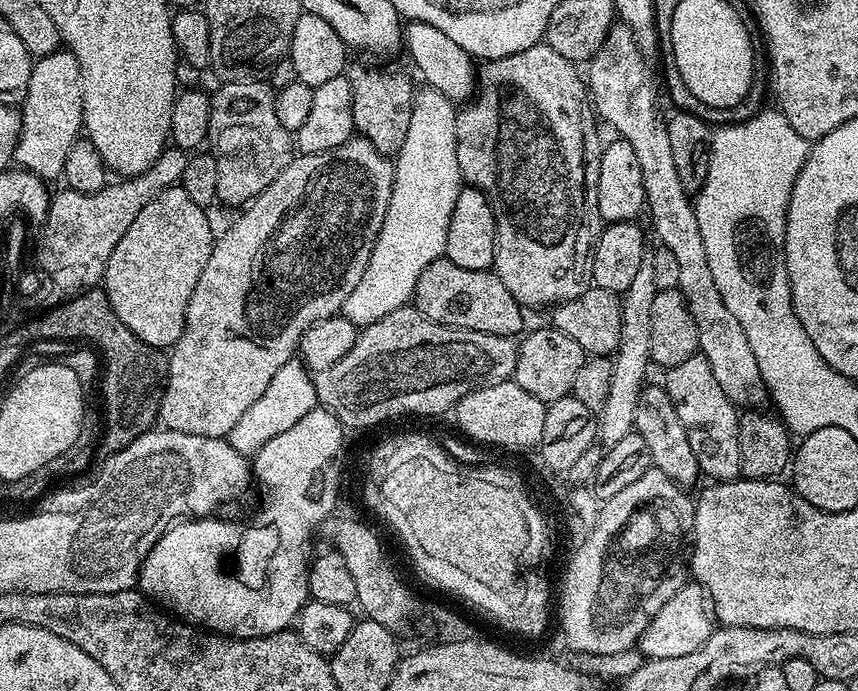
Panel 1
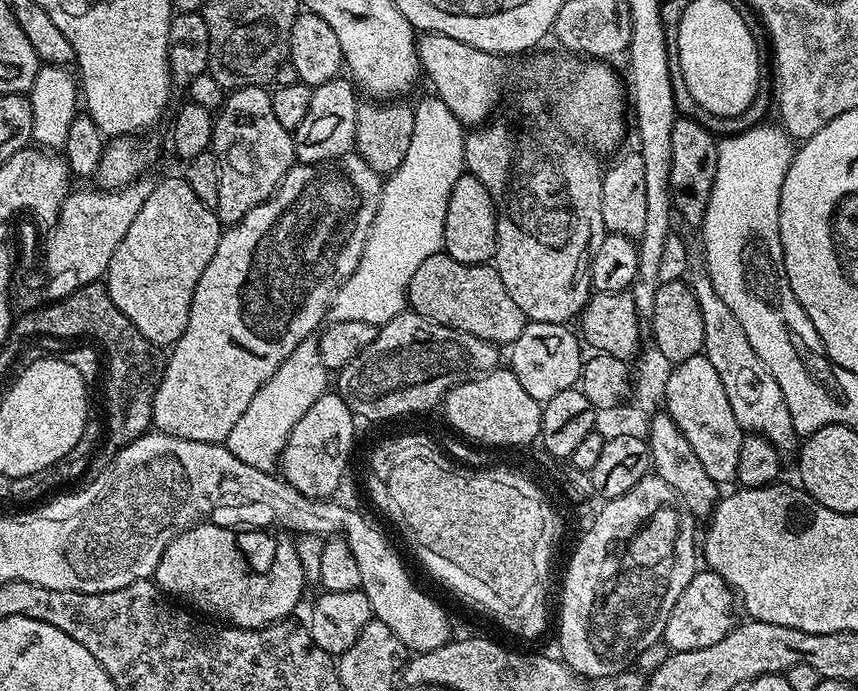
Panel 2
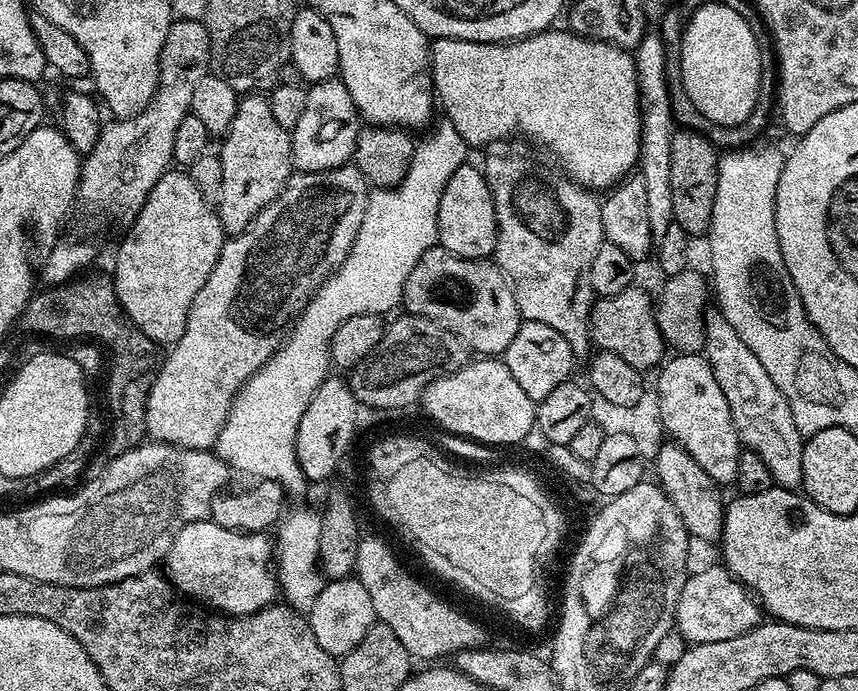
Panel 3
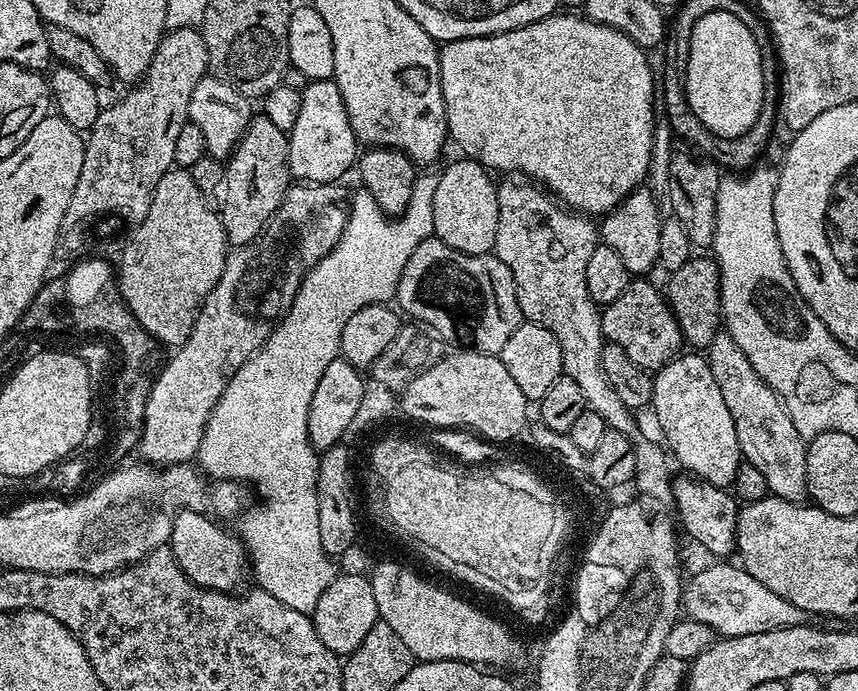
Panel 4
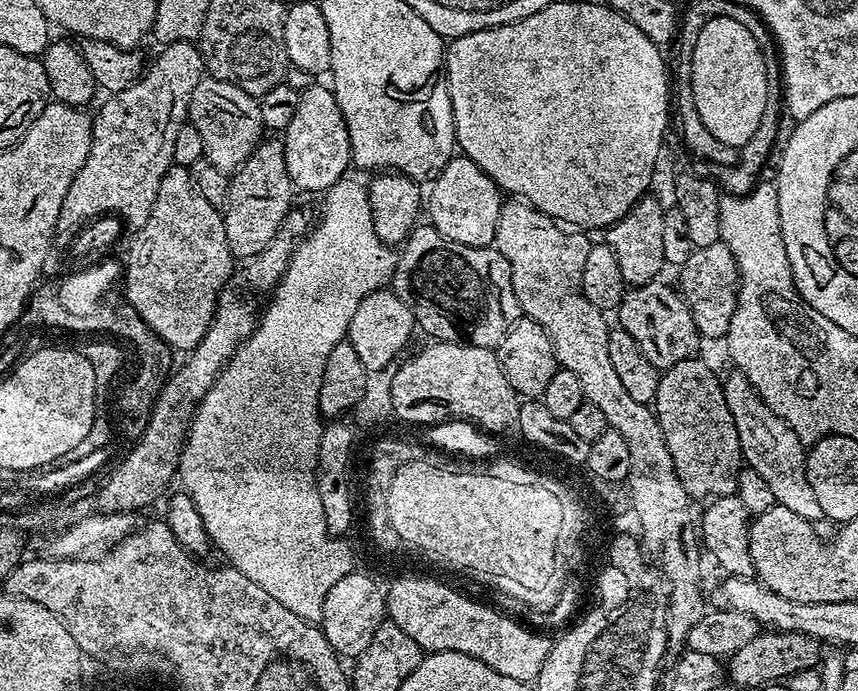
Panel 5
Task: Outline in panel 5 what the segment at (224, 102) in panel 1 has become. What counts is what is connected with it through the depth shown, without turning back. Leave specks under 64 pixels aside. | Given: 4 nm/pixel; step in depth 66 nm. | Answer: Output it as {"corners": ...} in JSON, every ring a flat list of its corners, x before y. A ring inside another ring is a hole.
{"corners":[[265,139,231,173,228,181,228,202,222,215,226,226,226,242,233,257,247,258,266,250,270,238,278,234,280,223,294,207,292,195,294,189,290,174,286,174,283,139]]}

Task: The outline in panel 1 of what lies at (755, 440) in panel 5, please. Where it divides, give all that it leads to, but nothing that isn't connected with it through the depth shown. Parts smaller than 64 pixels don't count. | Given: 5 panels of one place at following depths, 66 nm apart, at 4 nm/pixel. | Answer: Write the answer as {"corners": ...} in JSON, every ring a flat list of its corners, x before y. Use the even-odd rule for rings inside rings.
{"corners":[[623,22,613,23,612,28,608,32,608,37,602,42,602,46,597,52,592,55,592,59,587,61,586,64,586,87,590,97,591,107,594,109,595,115,601,121,604,120,613,128,615,135,619,139,630,142,630,146,634,146,634,154,638,154,638,162,642,165,642,178,646,186,646,198,648,203,646,205,647,215,652,215,652,226,656,230,656,236,659,243,666,249,674,254,674,258,678,261,678,288,683,296,686,298,686,306,690,310,690,314,694,318,694,326,698,326,698,342,700,343,698,352,706,358,706,362,710,362,710,370,714,370,714,378,718,382,718,386,722,386,722,391,726,393,726,398,730,398,730,402,735,404,737,409,740,410,756,410,761,407,760,404,763,400,769,399,768,388,764,384,762,378,762,370,758,370,758,361,754,358,754,350,750,350,750,341,746,339,746,334,742,331,742,326,738,322,738,318,734,318,734,314,730,314,730,309,726,306,726,302,722,302,722,294,718,294,718,286,714,286,714,274,710,274,710,262,706,262,706,242,702,242,702,230,698,230,698,218,696,217,696,209,694,207,693,199,690,194,685,191,682,186,682,180,678,178,678,170,674,167,674,154,670,154,670,138,668,137,667,123,662,119,660,120,660,112,656,109,656,88,652,85,652,76,648,73,648,64,646,61,645,53,641,52,639,46,636,45,636,39,631,30]]}

